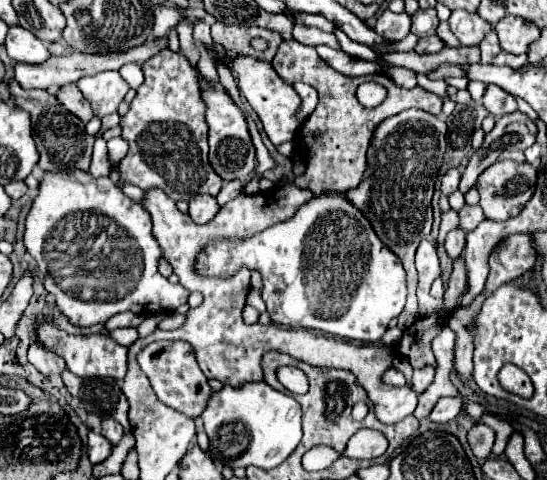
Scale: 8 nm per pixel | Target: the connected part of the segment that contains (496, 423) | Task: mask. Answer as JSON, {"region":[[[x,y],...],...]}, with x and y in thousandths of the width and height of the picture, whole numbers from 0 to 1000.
{"region":[[[881,871],[881,879],[885,883],[892,883],[896,892],[903,892],[903,900],[907,900],[907,933],[899,933],[899,950],[918,950],[921,946],[921,933],[925,933],[925,921],[929,921],[929,913],[932,913],[932,904],[936,904],[936,888],[929,883],[929,888],[921,888],[910,871]]]}

